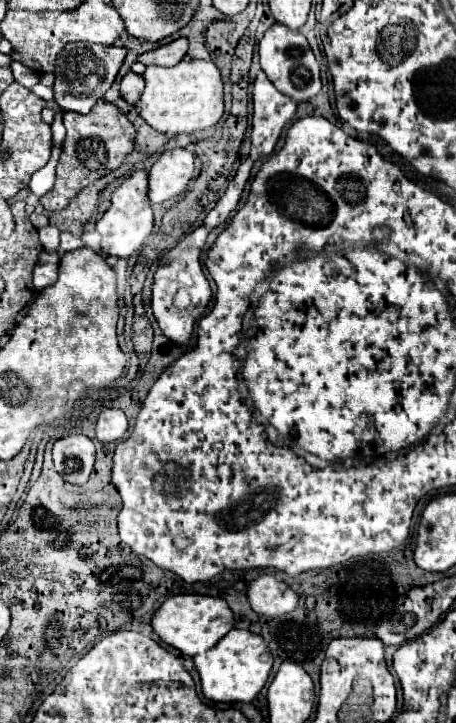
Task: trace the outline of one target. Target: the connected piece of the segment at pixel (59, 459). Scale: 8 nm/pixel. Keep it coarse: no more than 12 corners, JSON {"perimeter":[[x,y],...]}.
{"perimeter":[[82,434],[54,442],[58,474],[84,484],[94,470],[94,442]]}

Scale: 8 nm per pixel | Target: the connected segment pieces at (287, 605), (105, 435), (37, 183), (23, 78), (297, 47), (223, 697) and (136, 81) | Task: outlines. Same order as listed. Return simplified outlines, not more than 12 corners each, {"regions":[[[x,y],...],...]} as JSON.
{"regions":[[[270,574],[254,578],[246,596],[256,614],[292,612],[300,596]],[[106,408],[96,422],[100,442],[120,442],[128,430],[120,408]],[[60,148],[48,164],[32,176],[28,188],[38,198],[52,190]],[[12,62],[16,82],[30,88],[40,76],[22,62]],[[274,24],[260,66],[296,102],[320,92],[318,60],[298,30]],[[230,630],[194,656],[214,702],[252,702],[272,654],[262,636]],[[128,72],[120,82],[120,94],[136,106],[144,78]]]}

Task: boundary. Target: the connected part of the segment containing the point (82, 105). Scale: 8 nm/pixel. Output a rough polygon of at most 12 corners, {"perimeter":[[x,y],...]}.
{"perimeter":[[72,42],[54,62],[54,100],[88,114],[126,48]]}

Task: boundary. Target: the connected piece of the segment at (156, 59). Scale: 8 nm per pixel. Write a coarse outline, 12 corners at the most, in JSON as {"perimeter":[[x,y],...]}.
{"perimeter":[[178,38],[140,54],[138,62],[174,66],[186,56],[188,40]]}

